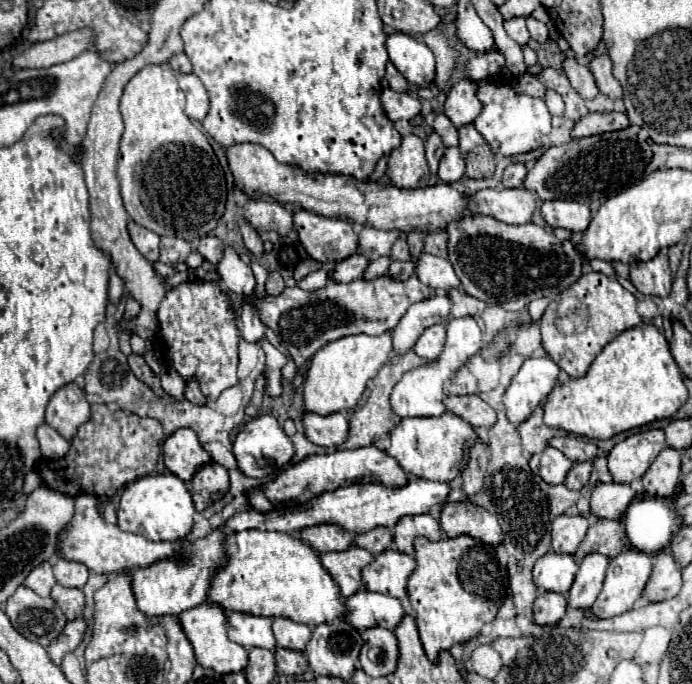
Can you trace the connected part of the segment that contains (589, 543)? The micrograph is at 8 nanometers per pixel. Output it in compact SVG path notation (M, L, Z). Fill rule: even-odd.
M600 518L594 526L590 526L584 542L576 552L576 560L580 562L584 554L590 554L592 550L600 550L602 554L608 554L608 558L614 558L624 550L624 546L626 546L626 540L624 540L622 522Z

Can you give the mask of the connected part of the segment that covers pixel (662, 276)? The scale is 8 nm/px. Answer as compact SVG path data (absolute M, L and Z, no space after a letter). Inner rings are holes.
M658 254L648 262L636 262L630 266L632 284L648 296L668 296L672 288L672 274L668 268L668 256Z

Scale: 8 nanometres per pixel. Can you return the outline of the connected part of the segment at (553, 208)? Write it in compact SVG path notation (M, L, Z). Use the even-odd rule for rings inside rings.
M546 200L540 210L548 226L566 228L570 232L584 232L592 218L588 204L578 204L572 200Z

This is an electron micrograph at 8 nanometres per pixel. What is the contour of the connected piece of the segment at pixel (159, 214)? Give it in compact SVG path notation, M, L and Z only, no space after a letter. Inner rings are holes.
M158 64L144 66L124 86L120 112L124 118L124 134L120 140L118 180L128 216L158 236L178 236L188 242L208 236L224 214L226 180L220 178L220 164L206 134L184 114L184 92L178 86L174 70Z

